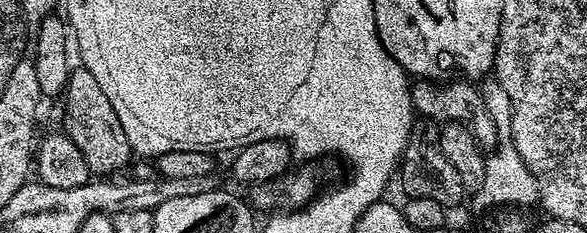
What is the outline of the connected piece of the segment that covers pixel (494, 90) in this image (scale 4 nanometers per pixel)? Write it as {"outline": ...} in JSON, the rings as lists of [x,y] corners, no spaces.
{"outline":[[[489,76],[479,83],[478,86],[486,112],[490,112],[490,120],[494,120],[496,129],[496,145],[486,158],[486,180],[482,180],[482,188],[474,192],[476,206],[483,212],[493,208],[528,208],[524,206],[536,206],[540,200],[538,192],[538,180],[526,168],[522,156],[518,156],[518,148],[512,143],[512,105],[510,96],[502,89],[502,84],[494,76]]]}

